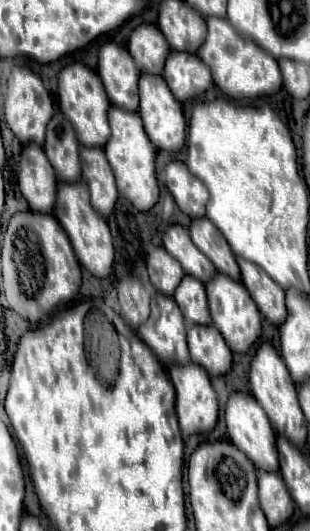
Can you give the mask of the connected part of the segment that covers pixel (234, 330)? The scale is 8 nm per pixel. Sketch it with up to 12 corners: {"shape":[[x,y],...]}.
{"shape":[[238,280],[206,282],[212,324],[234,352],[260,336],[262,316]]}

